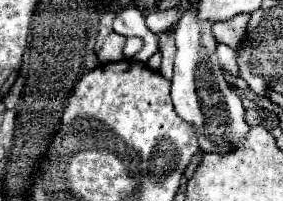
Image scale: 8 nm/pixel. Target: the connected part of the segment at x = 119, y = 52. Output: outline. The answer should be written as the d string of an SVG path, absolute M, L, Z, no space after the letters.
M111 33L111 35L105 39L105 43L103 43L101 51L99 51L99 61L101 61L101 63L109 63L109 61L119 61L119 59L123 59L125 39L127 39L127 37L123 37L123 35Z

